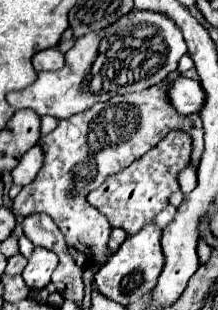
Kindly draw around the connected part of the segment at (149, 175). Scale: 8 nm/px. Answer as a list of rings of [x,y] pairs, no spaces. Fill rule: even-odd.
[[[170,132],[156,148],[146,152],[138,162],[126,170],[112,174],[100,188],[88,194],[88,202],[96,206],[110,222],[112,228],[124,228],[128,236],[152,224],[156,214],[168,206],[168,198],[178,192],[178,172],[190,162],[192,140],[186,132]]]

